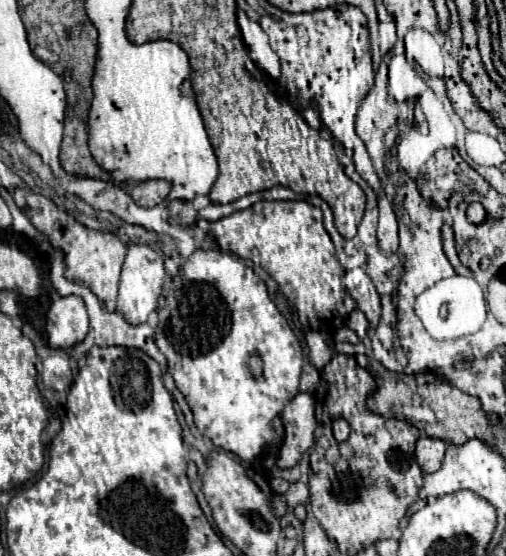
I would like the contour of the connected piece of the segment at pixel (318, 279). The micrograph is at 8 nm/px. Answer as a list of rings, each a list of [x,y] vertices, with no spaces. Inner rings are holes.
[[[260,200],[246,210],[210,222],[208,236],[214,238],[222,250],[264,268],[272,280],[276,280],[288,302],[296,306],[304,330],[336,332],[344,326],[346,316],[356,308],[356,302],[350,298],[346,288],[342,288],[344,270],[336,260],[332,240],[322,226],[322,212],[304,200]]]

